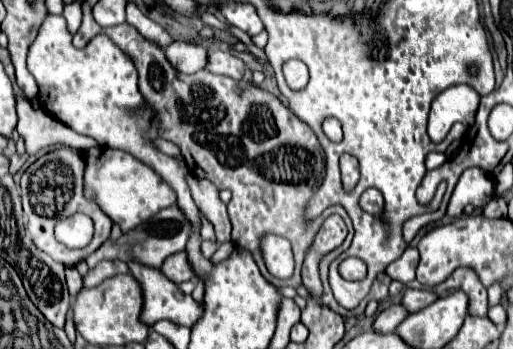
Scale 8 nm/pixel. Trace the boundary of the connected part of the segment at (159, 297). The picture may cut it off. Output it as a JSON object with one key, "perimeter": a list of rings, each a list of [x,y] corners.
{"perimeter":[[[134,261],[128,267],[144,291],[144,311],[140,313],[140,321],[148,327],[162,319],[192,327],[200,319],[202,305],[190,295],[184,295],[178,285],[160,273],[160,269],[144,267]]]}

